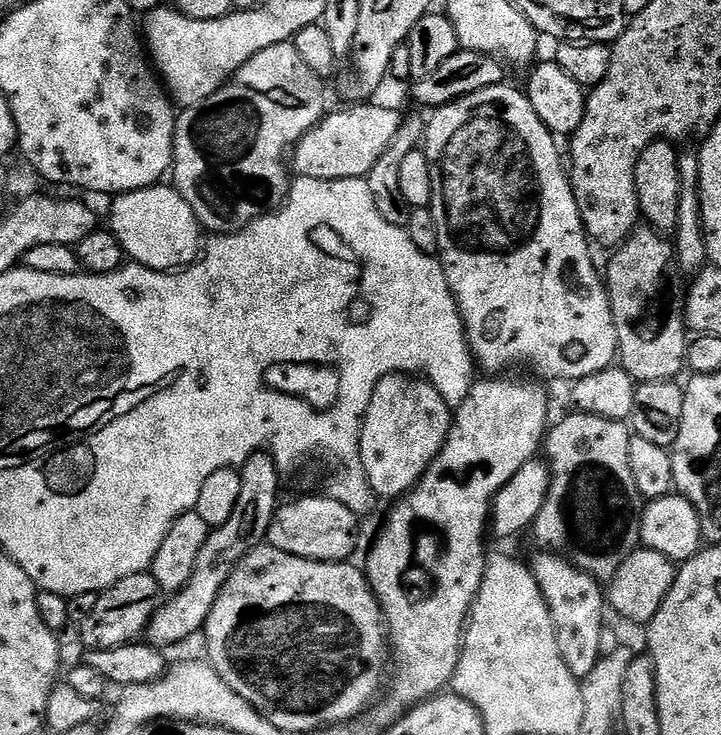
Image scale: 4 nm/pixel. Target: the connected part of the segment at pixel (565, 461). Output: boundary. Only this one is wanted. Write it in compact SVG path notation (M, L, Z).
M577 411L571 415L557 424L555 421L547 433L546 460L552 484L530 532L536 535L541 549L563 556L575 568L580 568L598 581L611 582L614 574L618 574L618 566L622 566L622 562L626 562L626 558L641 547L640 523L645 501L638 494L634 478L630 475L630 428L622 420L607 420Z

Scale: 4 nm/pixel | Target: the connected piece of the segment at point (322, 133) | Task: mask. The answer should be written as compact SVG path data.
M356 102L353 108L344 108L341 112L329 111L291 149L291 171L297 177L319 180L358 180L367 177L368 172L374 170L374 162L386 154L386 146L394 142L394 134L398 134L402 123L401 113L372 103L376 102Z

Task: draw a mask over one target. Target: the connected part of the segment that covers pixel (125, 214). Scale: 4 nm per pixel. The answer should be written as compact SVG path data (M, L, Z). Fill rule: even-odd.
M153 186L137 192L121 192L112 204L110 231L116 235L125 257L133 264L169 274L195 264L202 255L202 229L192 207L175 187Z

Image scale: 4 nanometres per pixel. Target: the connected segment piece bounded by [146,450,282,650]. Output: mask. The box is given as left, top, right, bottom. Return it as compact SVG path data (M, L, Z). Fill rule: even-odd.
M267 450L255 452L245 464L240 465L238 471L240 493L238 502L234 502L234 510L230 510L230 518L226 518L222 526L209 531L206 546L198 550L190 582L186 582L180 592L169 595L152 615L146 640L154 648L169 650L168 648L174 647L175 644L190 639L195 632L196 635L203 633L204 624L210 618L210 610L214 610L214 602L218 602L218 594L222 594L222 586L226 586L238 562L265 543L268 527L281 499L279 496L282 473L276 467L276 459Z

